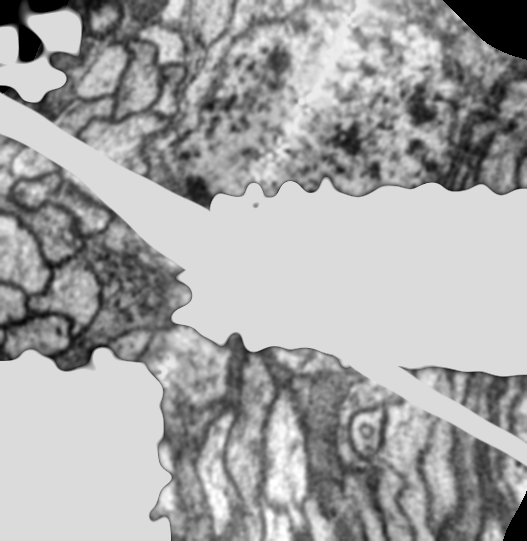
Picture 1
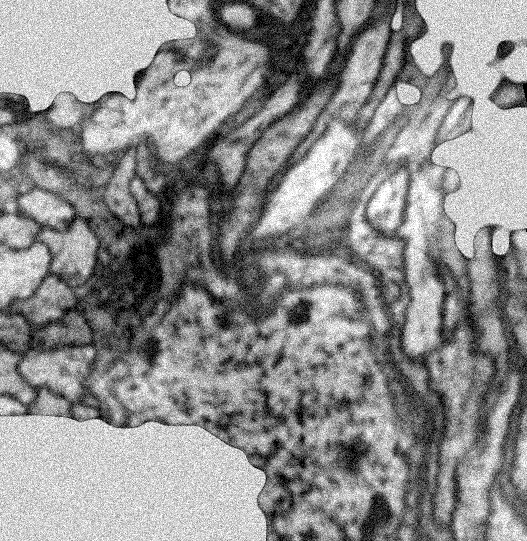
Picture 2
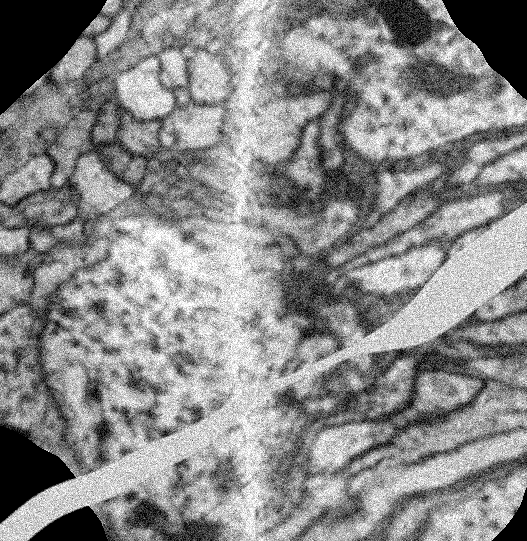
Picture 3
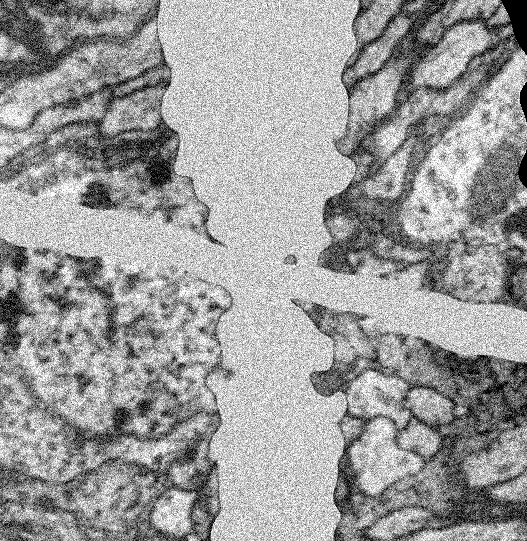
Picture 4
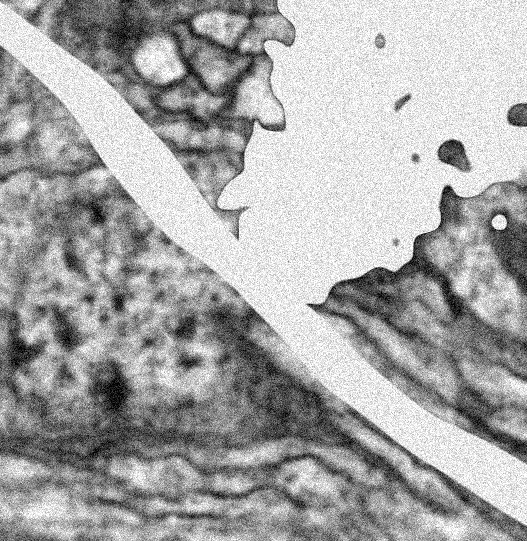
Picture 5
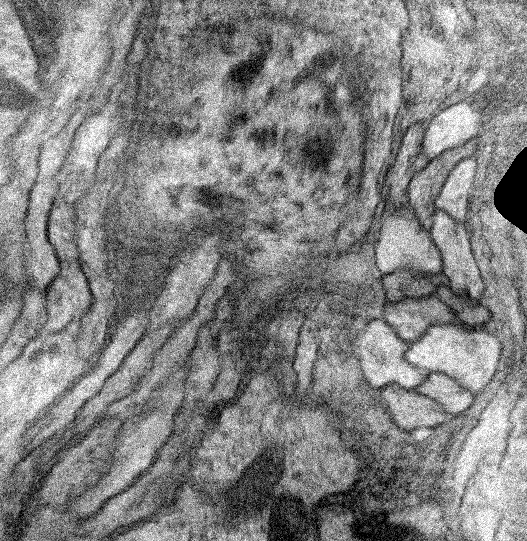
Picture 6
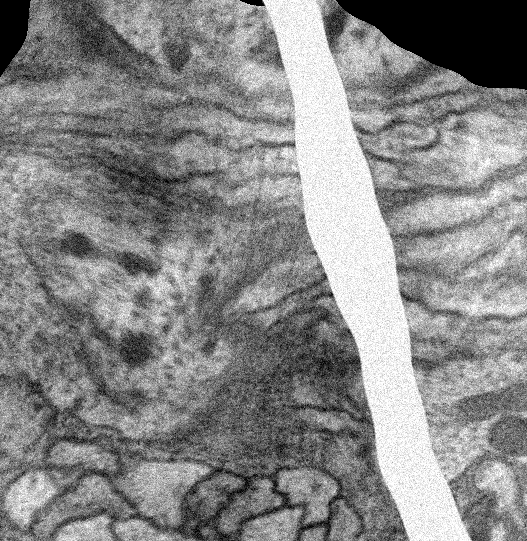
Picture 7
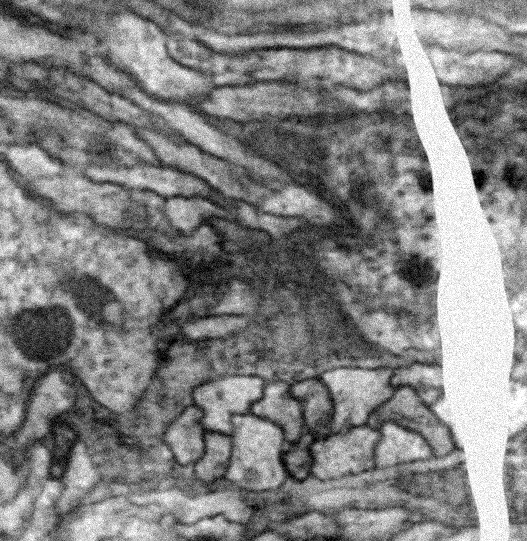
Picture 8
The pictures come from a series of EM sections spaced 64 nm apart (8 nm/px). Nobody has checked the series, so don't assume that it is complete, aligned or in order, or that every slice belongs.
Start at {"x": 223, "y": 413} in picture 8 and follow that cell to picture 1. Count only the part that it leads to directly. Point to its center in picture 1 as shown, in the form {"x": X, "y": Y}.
{"x": 73, "y": 289}

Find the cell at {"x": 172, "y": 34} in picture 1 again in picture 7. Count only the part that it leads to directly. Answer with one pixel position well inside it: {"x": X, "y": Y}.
{"x": 25, "y": 498}

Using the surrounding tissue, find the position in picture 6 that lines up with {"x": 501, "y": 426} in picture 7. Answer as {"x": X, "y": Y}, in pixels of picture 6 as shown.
{"x": 282, "y": 500}

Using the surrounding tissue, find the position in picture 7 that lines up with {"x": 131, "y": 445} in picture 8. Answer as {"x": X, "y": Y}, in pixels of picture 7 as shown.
{"x": 384, "y": 539}

